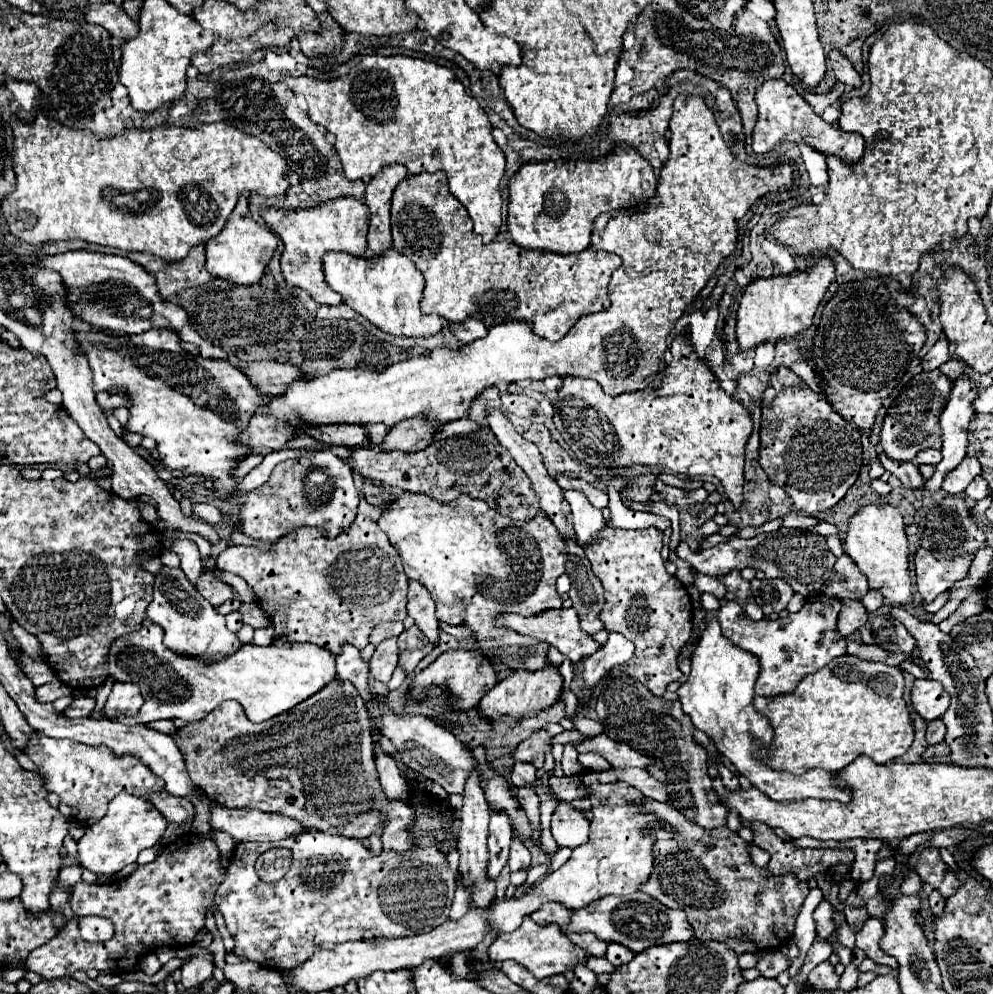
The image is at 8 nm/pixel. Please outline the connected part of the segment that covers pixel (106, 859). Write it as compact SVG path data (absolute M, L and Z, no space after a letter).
M119 793L111 803L109 811L103 819L87 827L83 839L79 841L79 861L85 869L93 871L95 875L115 875L119 873L125 865L135 863L137 855L153 847L165 833L167 829L165 817L151 807L147 799L129 795L129 793Z

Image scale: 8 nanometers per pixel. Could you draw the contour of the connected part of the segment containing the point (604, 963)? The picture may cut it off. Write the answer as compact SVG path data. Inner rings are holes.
M591 957L591 959L587 959L587 967L593 971L593 973L611 973L611 971L615 971L617 967L613 965L613 963L609 963L605 957Z

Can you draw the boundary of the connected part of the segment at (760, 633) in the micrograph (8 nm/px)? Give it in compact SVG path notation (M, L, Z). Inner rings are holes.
M813 595L805 601L801 611L785 615L785 621L783 617L775 621L771 619L753 621L739 603L721 599L721 609L707 611L707 617L701 629L707 625L707 619L717 617L721 623L723 635L727 639L731 639L737 647L757 655L761 661L761 673L755 685L755 693L771 697L777 693L791 693L805 675L819 671L831 659L847 653L847 639L839 635L835 627L839 611L841 611L839 599L831 599L825 595Z

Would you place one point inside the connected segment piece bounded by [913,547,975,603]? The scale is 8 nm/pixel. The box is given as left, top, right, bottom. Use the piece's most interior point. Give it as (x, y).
(934, 577)

